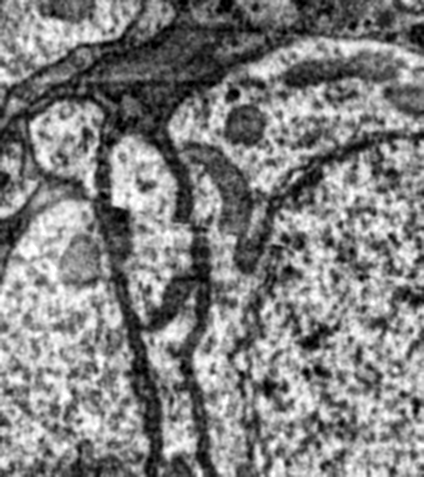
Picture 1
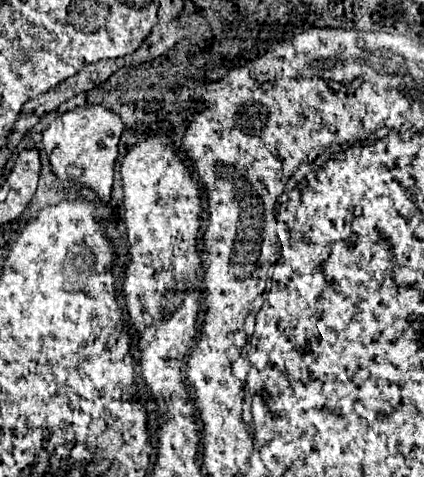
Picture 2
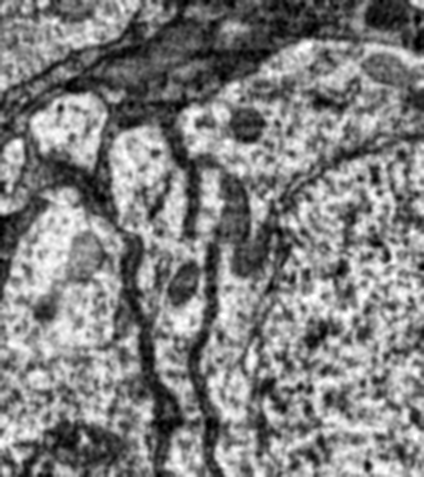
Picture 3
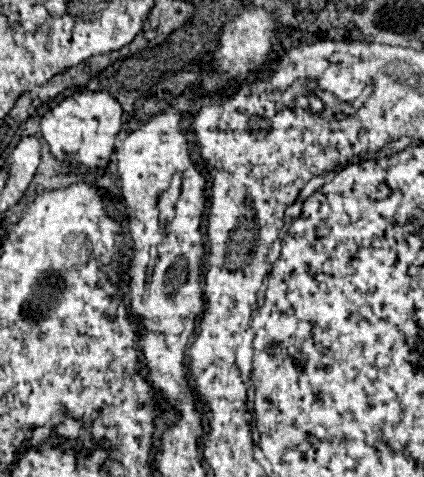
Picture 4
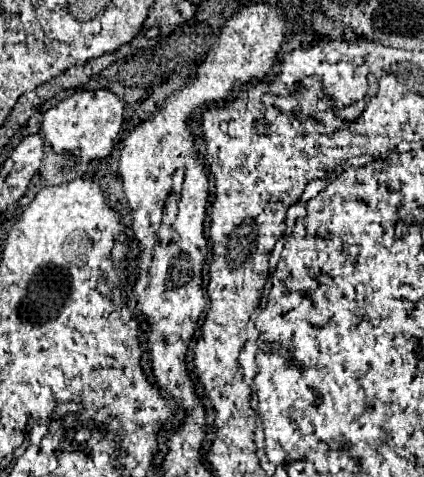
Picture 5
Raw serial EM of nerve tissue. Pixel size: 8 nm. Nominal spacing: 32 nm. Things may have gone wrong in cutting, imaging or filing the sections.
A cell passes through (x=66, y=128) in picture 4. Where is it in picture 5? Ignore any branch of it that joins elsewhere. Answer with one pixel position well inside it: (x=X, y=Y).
(x=89, y=122)

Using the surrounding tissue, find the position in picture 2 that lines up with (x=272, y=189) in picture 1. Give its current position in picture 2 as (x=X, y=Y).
(x=277, y=181)

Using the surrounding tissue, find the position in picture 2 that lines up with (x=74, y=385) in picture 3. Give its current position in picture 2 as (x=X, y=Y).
(x=68, y=392)

